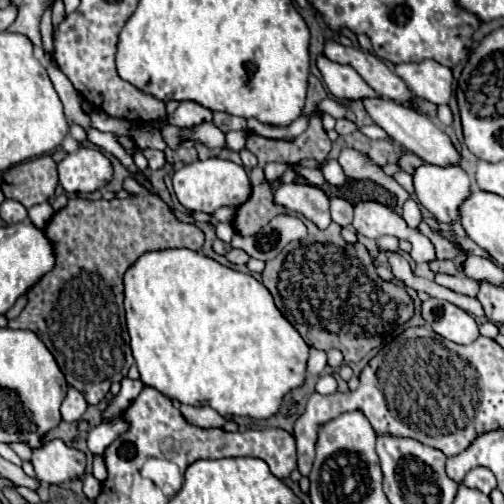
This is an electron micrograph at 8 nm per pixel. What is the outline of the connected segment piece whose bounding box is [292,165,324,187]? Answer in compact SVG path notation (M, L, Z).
M292 165L292 171L300 177L304 177L310 185L322 187L322 183L324 183L324 177L322 177L320 169L308 169L308 167L302 167L302 165Z

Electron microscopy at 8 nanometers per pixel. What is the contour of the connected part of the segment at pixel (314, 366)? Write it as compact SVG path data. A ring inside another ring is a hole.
M310 349L310 359L308 359L308 373L310 375L322 375L326 369L328 361L326 361L326 353L324 351L316 351Z

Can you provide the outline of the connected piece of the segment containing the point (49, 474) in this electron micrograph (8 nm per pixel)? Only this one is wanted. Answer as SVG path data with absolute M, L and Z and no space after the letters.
M54 439L50 443L44 443L40 449L34 449L32 465L36 477L50 485L68 483L86 475L86 455L80 449L64 445L64 441L60 439Z

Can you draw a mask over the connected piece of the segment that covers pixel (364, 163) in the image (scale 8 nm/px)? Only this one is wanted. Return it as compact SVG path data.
M344 149L344 151L340 153L340 157L338 157L338 163L340 163L340 167L344 169L344 175L346 175L348 179L372 179L372 181L376 181L378 185L386 187L390 193L394 193L394 195L398 197L396 213L398 213L398 215L403 214L402 207L404 203L410 199L410 195L408 195L392 177L388 177L376 163L372 163L364 153L354 151L354 149Z

